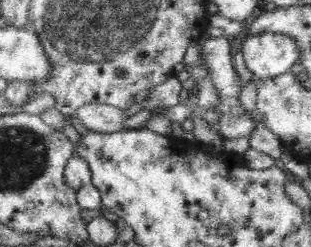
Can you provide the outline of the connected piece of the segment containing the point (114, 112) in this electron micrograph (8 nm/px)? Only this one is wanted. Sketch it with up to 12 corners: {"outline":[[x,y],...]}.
{"outline":[[87,102],[73,113],[87,130],[115,133],[127,119],[125,110]]}

